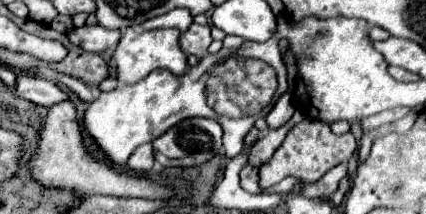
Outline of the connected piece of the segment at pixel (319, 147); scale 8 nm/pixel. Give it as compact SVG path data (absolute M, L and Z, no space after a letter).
M303 119L287 133L283 145L275 151L275 155L265 165L259 167L259 187L269 189L289 175L299 177L303 181L319 181L331 167L335 167L341 161L347 161L355 149L357 143L353 133L335 135L329 125L323 125L321 121Z

